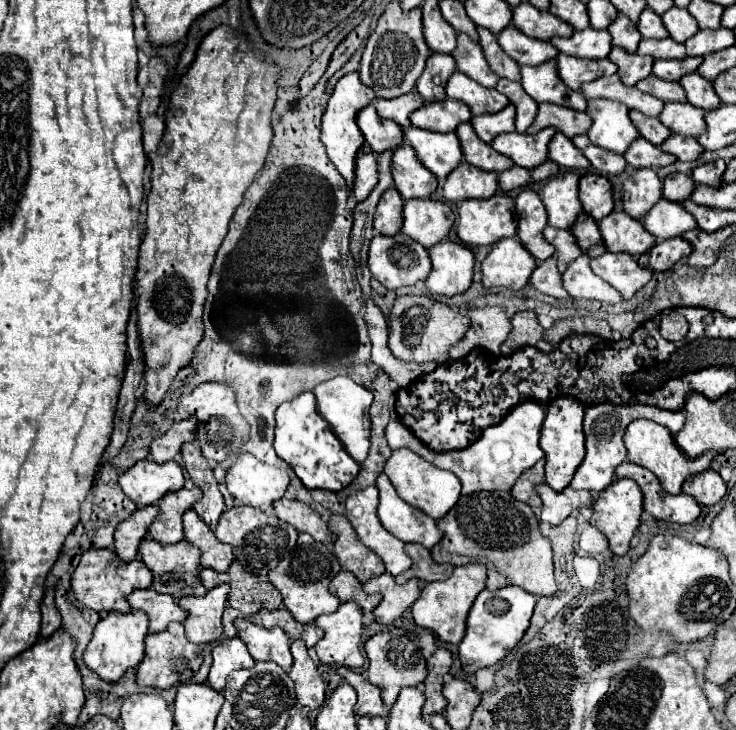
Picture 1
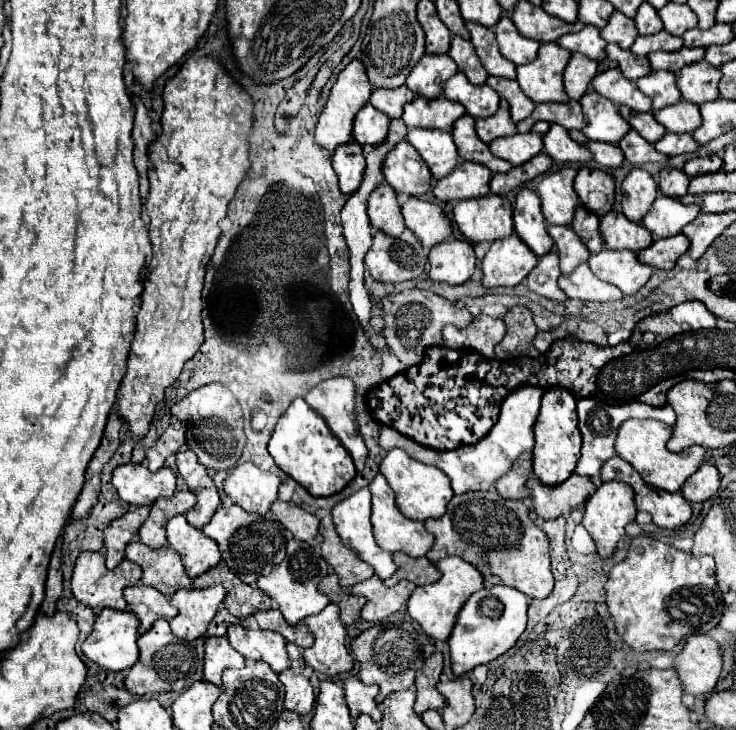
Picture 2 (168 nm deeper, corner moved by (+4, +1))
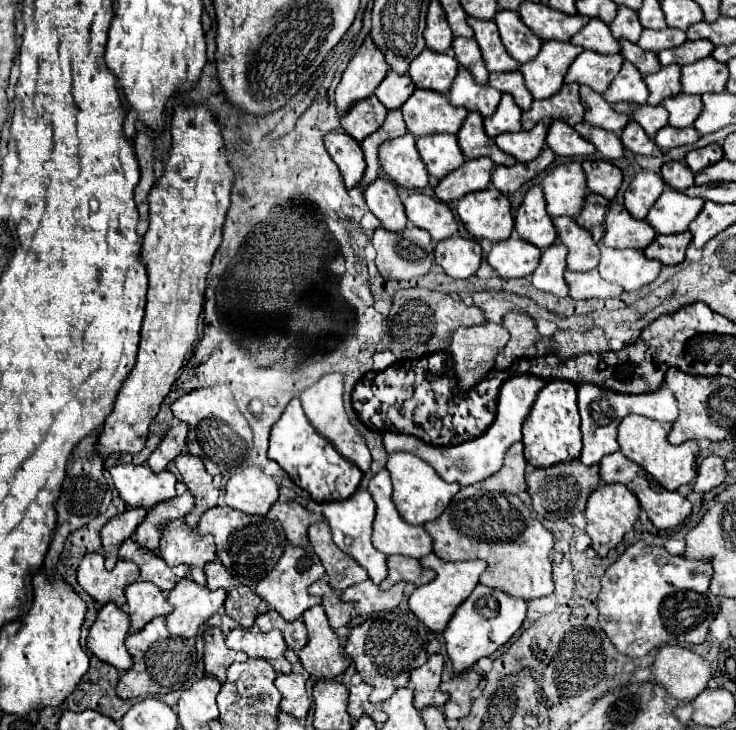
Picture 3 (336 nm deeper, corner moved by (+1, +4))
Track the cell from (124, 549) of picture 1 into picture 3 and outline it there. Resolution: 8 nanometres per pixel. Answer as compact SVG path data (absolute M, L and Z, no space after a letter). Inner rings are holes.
M129 508L123 514L109 520L101 530L101 540L105 548L105 566L111 570L119 558L119 546L135 534L135 528L145 518L145 508Z

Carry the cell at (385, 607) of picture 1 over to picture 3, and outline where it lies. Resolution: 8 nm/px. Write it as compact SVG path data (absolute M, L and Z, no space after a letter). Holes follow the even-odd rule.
M365 580L361 584L353 584L349 586L341 598L347 602L357 602L355 610L359 614L371 614L371 612L383 612L383 610L391 610L397 608L401 598L403 598L403 590L405 590L407 582L399 582L395 584L391 590L381 590L377 584L373 584L371 580Z

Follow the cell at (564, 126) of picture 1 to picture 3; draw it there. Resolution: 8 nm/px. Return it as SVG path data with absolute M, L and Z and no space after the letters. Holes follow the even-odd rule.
M563 84L563 88L545 100L535 100L529 112L523 112L523 130L531 130L543 118L557 118L575 126L583 122L585 108L579 100L579 84Z

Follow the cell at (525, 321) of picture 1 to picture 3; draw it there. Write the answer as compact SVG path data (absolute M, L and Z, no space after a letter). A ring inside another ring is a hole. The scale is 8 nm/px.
M519 310L509 312L503 318L503 326L509 330L511 340L503 348L503 354L499 352L499 356L497 356L495 368L499 368L499 370L509 368L509 364L517 358L535 356L535 342L541 338L541 334L535 326L535 320L527 312L519 312Z

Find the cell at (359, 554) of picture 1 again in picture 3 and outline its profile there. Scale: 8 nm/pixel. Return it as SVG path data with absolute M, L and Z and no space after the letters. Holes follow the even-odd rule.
M327 520L319 524L311 524L309 540L315 548L315 554L325 566L325 572L333 590L343 592L347 586L367 580L365 568L359 566L355 560L351 560L351 556L343 554L343 550L339 550L337 544L331 540L331 528Z

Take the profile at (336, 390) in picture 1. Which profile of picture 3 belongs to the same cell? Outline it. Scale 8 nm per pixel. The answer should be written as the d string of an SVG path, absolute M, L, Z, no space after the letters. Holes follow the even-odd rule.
M325 374L317 384L313 384L311 388L307 388L301 394L301 404L303 410L309 418L309 422L313 424L315 430L319 430L321 436L325 436L337 450L339 454L343 454L347 460L351 460L355 466L361 468L361 472L367 472L369 464L371 464L371 454L369 448L363 440L363 436L355 430L355 426L351 424L345 406L343 406L343 374Z

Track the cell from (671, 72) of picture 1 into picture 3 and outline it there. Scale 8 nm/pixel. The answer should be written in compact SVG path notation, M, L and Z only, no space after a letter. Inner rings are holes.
M687 40L685 44L681 44L677 48L669 48L669 50L659 52L657 58L659 58L661 66L669 66L669 64L683 66L683 64L691 64L691 62L697 62L701 58L711 56L713 48L715 46L711 42L707 42L707 40L695 40L695 42Z

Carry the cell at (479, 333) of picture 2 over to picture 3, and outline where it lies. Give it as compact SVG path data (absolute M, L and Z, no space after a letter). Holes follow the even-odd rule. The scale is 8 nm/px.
M485 322L471 328L457 328L451 340L451 354L461 388L475 386L495 366L497 354L509 342L503 324Z

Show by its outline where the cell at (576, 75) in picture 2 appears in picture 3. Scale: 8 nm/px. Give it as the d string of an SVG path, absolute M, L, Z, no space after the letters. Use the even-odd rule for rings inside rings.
M583 50L575 62L569 66L567 74L565 74L565 82L577 82L577 84L585 84L589 88L593 88L595 92L603 94L607 90L607 86L611 84L611 80L619 74L619 68L623 64L623 56L621 54L611 54L611 56L603 56L591 50Z

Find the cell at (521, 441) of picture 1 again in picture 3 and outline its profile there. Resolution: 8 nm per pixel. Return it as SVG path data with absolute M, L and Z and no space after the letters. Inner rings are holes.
M529 374L513 376L513 378L505 380L501 390L499 390L495 420L487 428L487 432L481 434L475 440L467 440L467 442L457 444L457 446L431 446L431 444L425 444L419 438L409 436L409 434L385 432L383 434L383 446L389 454L397 452L397 450L407 450L411 454L417 454L427 464L431 464L445 482L459 482L461 486L481 484L485 478L489 478L489 476L493 476L495 472L501 470L503 458L505 458L505 452L509 450L509 446L523 440L523 434L521 434L523 420L529 416L531 406L535 404L535 398L537 398L537 394L543 386L545 386L545 380L541 380L537 376L529 376Z

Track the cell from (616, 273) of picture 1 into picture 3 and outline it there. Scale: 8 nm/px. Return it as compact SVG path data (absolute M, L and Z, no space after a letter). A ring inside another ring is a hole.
M601 246L599 274L607 282L621 284L625 292L639 290L651 284L661 270L657 260L647 260L641 250L615 250Z

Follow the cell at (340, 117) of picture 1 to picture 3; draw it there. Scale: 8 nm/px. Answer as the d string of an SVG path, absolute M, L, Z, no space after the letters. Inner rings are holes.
M365 38L363 46L341 74L341 82L335 90L337 116L345 116L353 104L371 96L387 72L389 68L383 60L383 54L375 48L371 38Z

